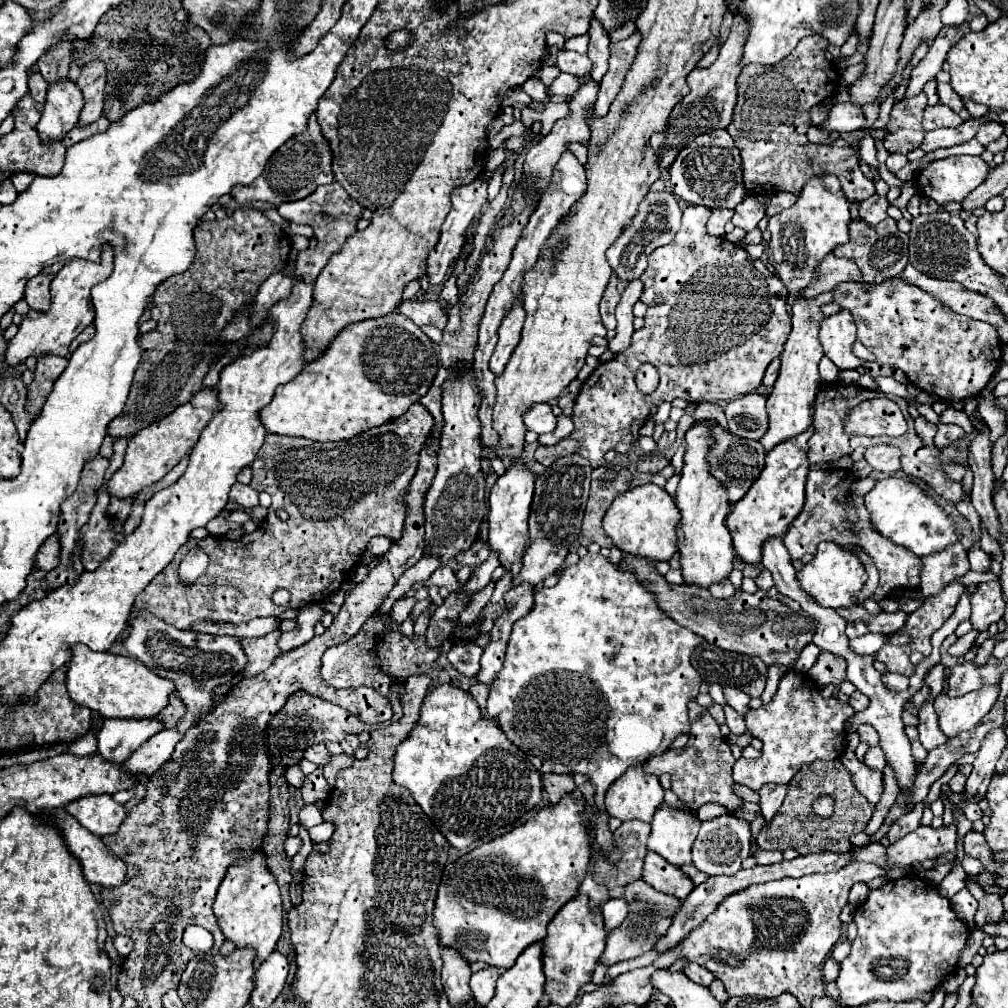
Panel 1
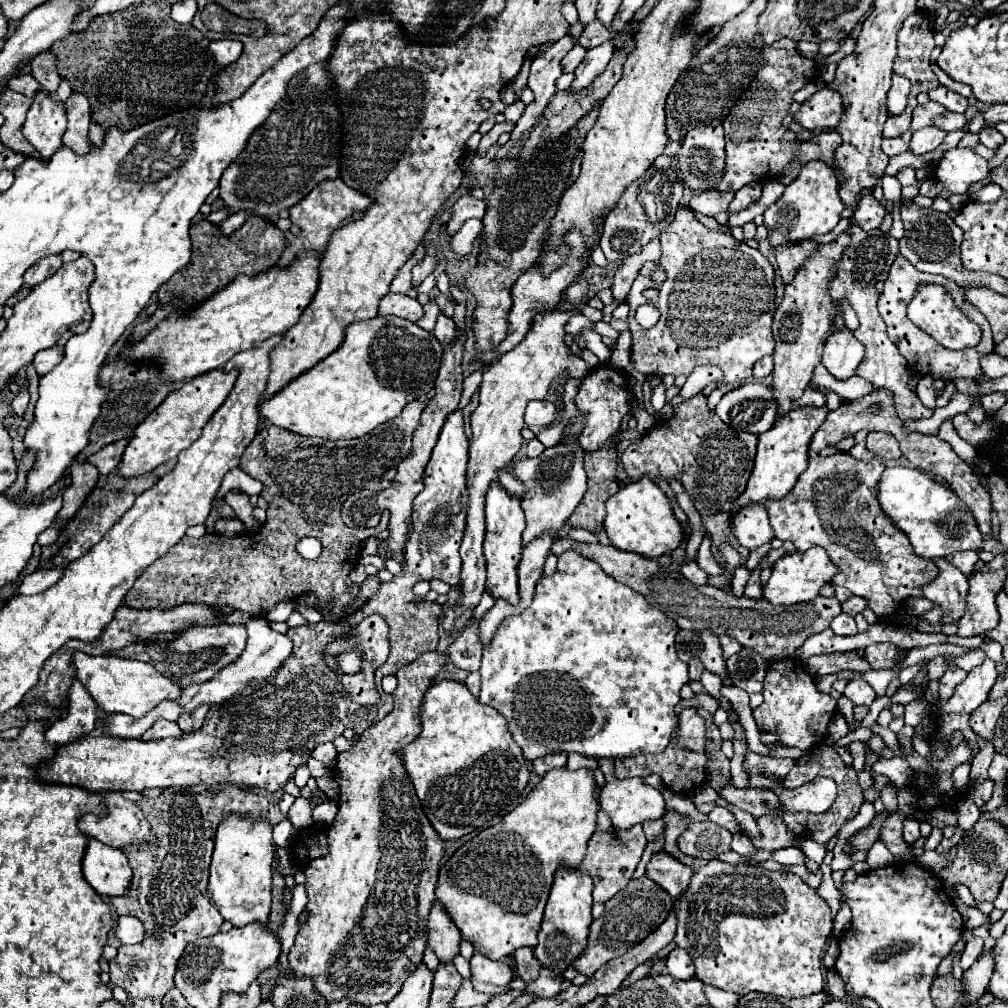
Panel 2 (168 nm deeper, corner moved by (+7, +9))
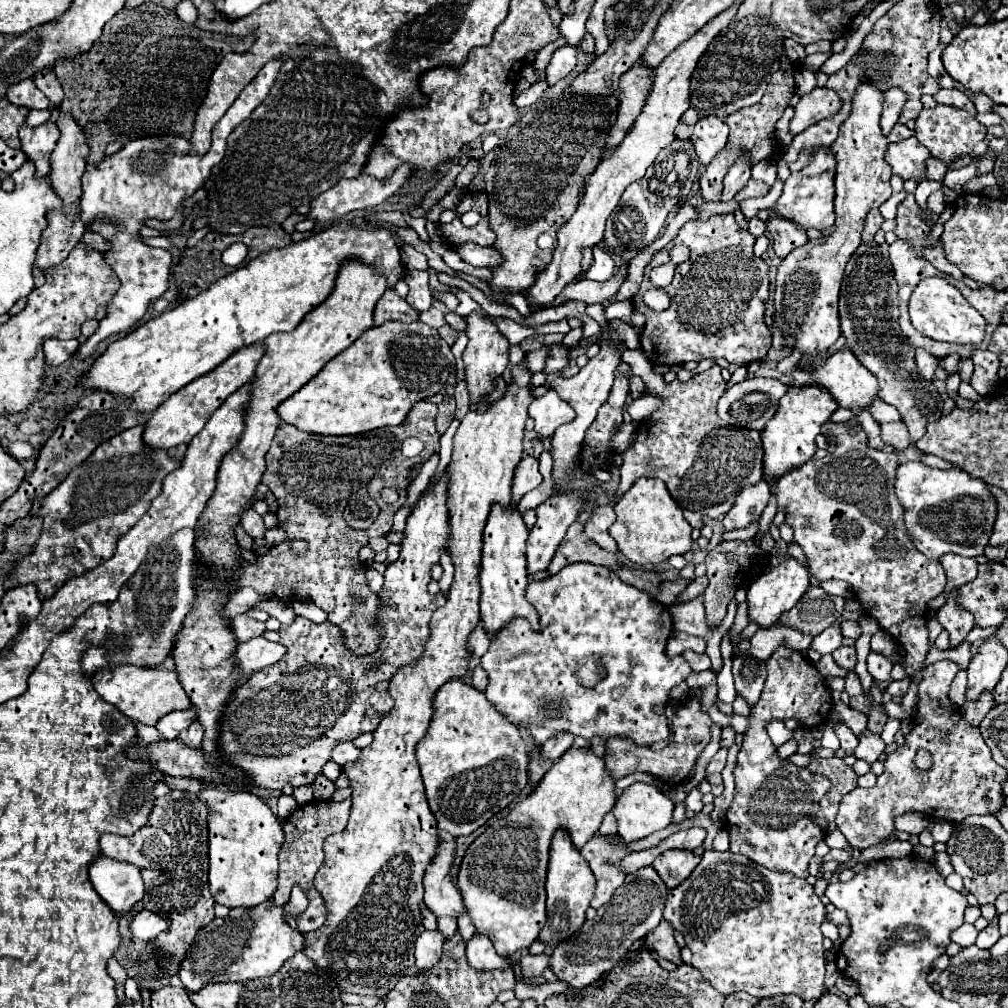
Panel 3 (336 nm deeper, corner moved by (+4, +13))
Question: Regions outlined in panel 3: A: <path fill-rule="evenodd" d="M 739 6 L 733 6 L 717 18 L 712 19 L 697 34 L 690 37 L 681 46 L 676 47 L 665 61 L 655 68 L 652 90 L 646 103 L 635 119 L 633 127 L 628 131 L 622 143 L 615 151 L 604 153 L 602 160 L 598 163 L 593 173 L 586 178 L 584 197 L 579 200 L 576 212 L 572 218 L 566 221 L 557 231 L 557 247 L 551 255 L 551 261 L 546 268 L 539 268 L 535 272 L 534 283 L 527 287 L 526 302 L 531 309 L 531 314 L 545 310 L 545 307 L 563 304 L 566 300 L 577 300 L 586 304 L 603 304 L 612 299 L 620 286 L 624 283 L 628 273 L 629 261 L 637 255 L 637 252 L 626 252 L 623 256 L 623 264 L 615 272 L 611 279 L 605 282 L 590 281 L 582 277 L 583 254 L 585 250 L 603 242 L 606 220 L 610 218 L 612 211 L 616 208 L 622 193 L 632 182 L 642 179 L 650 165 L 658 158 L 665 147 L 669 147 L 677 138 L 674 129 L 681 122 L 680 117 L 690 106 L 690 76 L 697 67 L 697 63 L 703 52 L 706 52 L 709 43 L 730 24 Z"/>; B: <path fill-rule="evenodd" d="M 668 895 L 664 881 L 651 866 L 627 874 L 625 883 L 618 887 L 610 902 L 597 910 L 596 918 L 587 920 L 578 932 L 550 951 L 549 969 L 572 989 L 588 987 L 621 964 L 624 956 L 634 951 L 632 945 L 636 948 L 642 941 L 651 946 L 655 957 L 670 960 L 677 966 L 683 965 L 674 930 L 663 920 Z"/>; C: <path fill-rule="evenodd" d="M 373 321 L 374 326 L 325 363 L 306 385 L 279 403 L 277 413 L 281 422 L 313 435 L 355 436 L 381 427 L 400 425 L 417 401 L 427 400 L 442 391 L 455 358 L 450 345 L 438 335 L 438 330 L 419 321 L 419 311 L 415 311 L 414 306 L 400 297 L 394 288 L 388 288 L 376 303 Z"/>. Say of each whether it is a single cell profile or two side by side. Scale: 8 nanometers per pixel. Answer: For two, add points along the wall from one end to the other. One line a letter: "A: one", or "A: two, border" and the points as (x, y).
A: two, border (581, 277), (574, 279), (555, 298), (553, 305)
B: two, border (663, 920), (653, 929), (644, 940)
C: two, border (418, 320), (416, 319), (411, 322), (386, 320), (382, 324), (374, 326)

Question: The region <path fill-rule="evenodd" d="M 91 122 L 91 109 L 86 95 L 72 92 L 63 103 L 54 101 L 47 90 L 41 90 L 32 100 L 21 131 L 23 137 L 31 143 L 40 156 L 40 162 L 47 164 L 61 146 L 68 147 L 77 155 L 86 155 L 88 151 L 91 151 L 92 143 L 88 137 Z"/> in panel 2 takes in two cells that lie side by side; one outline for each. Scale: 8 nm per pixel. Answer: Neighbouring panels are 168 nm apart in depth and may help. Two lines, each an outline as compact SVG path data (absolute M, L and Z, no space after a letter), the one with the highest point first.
M47 90L37 92L21 131L40 156L40 162L47 164L51 156L61 148L66 128L64 103L54 101Z
M72 92L64 106L67 128L63 134L62 147L68 147L77 155L86 155L92 146L88 137L89 125L92 122L89 100L82 93Z

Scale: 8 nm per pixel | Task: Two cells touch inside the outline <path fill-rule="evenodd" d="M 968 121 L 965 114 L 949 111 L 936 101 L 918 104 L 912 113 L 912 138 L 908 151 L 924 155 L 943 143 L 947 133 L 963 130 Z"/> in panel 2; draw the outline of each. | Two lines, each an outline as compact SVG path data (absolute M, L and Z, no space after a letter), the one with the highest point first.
M929 101L915 107L912 113L911 128L912 130L918 130L935 126L950 133L963 130L967 124L965 114L951 112L947 108L940 106L940 103Z
M924 127L924 129L912 130L911 143L909 143L908 151L913 156L924 155L933 151L937 146L943 143L947 136L946 131L938 129L938 127Z

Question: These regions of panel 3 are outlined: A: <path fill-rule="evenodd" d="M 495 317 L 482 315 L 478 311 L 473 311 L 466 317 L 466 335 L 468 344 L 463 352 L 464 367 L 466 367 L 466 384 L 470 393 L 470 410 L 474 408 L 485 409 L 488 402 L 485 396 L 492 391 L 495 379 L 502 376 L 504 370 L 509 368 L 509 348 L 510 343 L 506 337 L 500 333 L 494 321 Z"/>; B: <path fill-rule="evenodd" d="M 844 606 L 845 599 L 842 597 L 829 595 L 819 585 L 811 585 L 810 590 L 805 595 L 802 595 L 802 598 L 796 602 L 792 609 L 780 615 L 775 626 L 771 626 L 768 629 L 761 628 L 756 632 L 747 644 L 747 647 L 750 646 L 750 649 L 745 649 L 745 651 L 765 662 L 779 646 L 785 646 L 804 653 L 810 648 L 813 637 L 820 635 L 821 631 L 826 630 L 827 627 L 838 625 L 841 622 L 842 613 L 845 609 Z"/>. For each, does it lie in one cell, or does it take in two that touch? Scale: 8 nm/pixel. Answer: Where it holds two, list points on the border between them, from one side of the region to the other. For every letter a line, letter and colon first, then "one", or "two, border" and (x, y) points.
A: one
B: two, border (777, 624), (788, 627), (792, 626), (812, 638)

